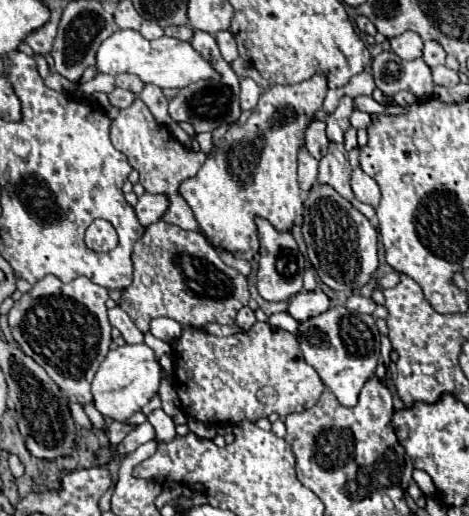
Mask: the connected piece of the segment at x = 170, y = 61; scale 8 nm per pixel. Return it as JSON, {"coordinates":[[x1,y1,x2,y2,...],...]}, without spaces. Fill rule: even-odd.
{"coordinates":[[117,30,113,32,97,50,97,62,95,68,101,74,117,76,121,72,129,72,139,76,145,84,155,84,159,88,185,88,191,82,205,80,205,78,217,78,217,72,213,66,203,60,189,42,177,40,177,38,157,38,157,40,145,40,135,30]]}

